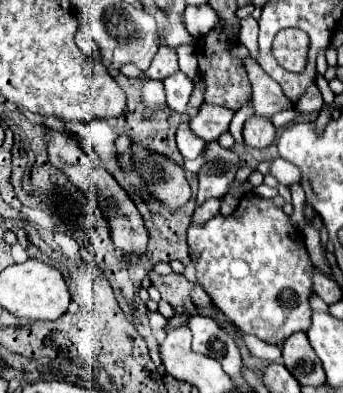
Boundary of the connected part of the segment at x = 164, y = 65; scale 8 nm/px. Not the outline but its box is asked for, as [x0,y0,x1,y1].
[145,46,179,80]

